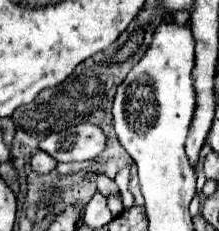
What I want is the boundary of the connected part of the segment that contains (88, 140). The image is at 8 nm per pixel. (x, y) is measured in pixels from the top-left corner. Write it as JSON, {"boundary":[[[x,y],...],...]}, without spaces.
{"boundary":[[[77,124],[61,132],[49,134],[39,148],[57,162],[79,162],[97,158],[107,146],[105,132],[95,124]]]}

